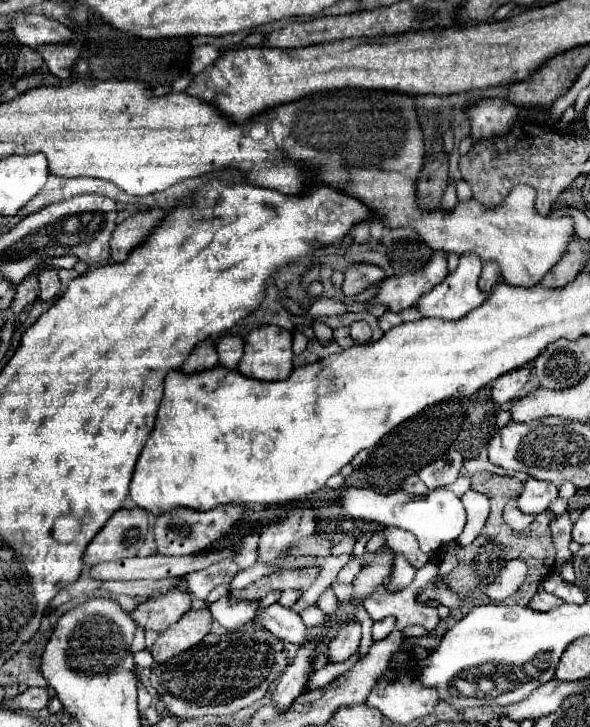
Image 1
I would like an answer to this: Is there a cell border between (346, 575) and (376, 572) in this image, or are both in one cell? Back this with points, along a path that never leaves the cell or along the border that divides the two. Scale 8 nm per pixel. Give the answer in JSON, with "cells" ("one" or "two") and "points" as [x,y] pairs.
{"cells":"two","points":[[352,584],[357,575],[361,572],[361,570],[364,568],[366,564]]}

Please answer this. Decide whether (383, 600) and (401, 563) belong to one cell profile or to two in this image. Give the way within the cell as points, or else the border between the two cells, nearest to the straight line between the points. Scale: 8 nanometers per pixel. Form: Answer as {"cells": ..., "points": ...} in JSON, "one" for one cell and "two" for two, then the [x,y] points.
{"cells":"two","points":[[386,586],[386,590],[389,590],[390,592],[402,591],[405,587],[408,587],[414,581],[417,568]]}

